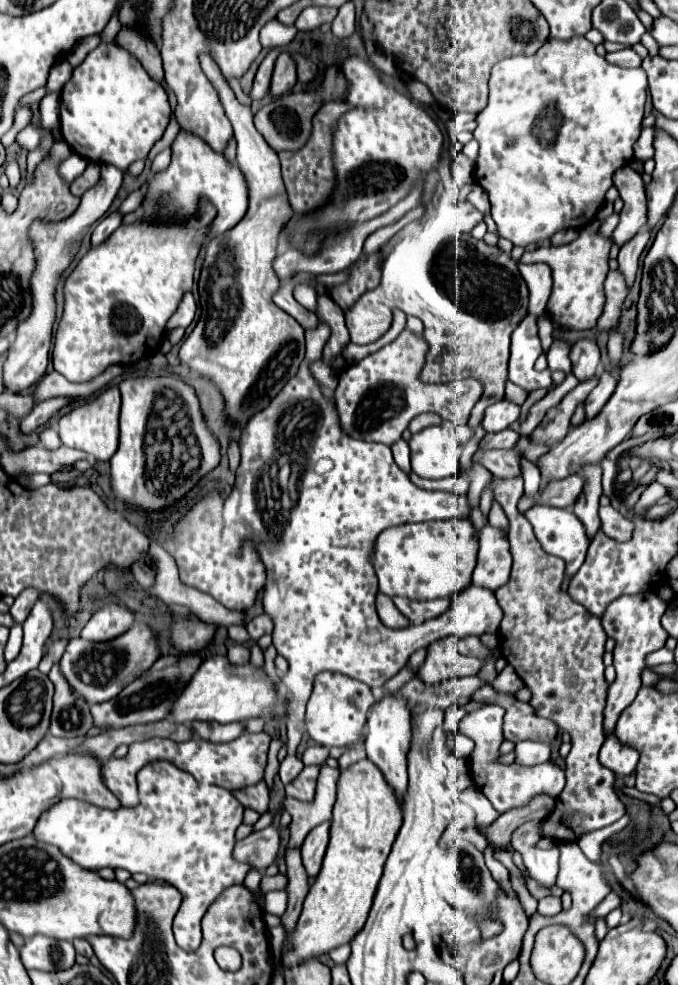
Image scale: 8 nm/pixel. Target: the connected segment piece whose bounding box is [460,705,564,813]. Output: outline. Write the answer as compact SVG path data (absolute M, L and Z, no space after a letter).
M484 705L474 713L464 715L460 731L468 735L474 743L476 749L471 754L471 775L476 787L488 797L492 807L498 813L504 813L512 807L522 807L532 799L536 793L546 793L552 795L554 799L560 795L564 789L564 771L554 765L554 763L542 763L536 767L522 767L522 765L498 765L494 759L498 759L498 745L502 743L502 717L504 717L504 707L500 705Z

